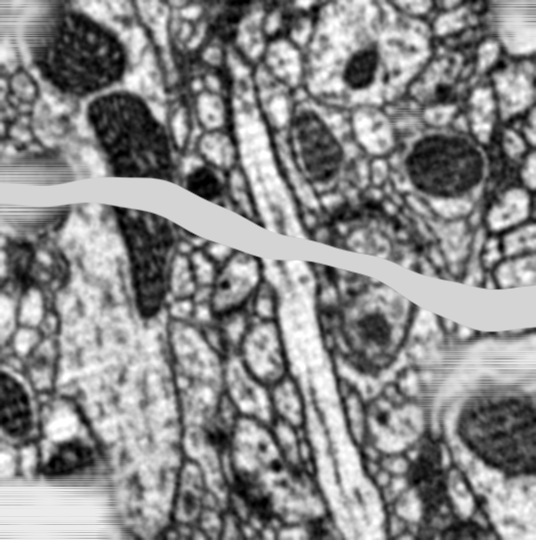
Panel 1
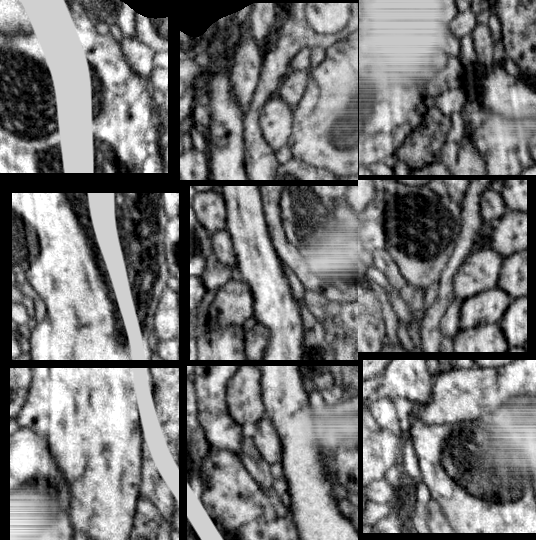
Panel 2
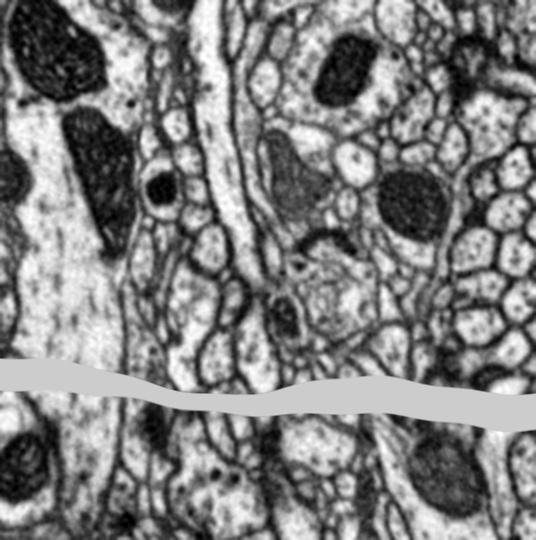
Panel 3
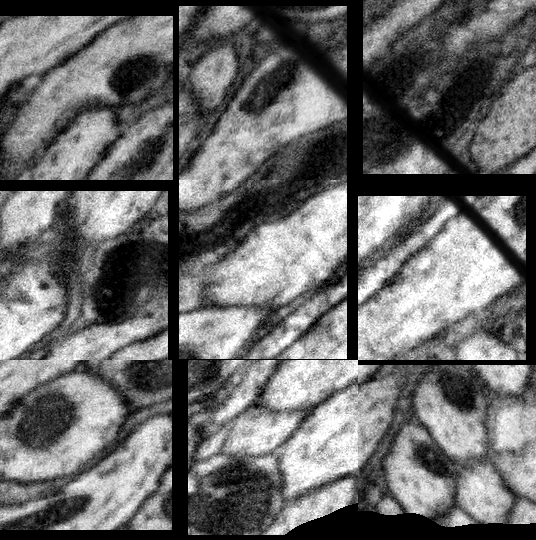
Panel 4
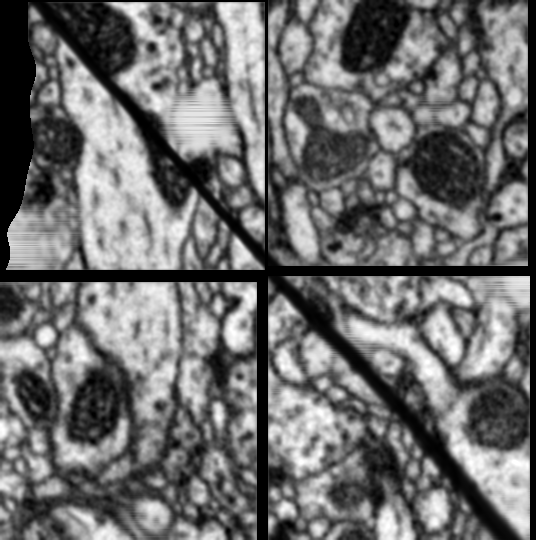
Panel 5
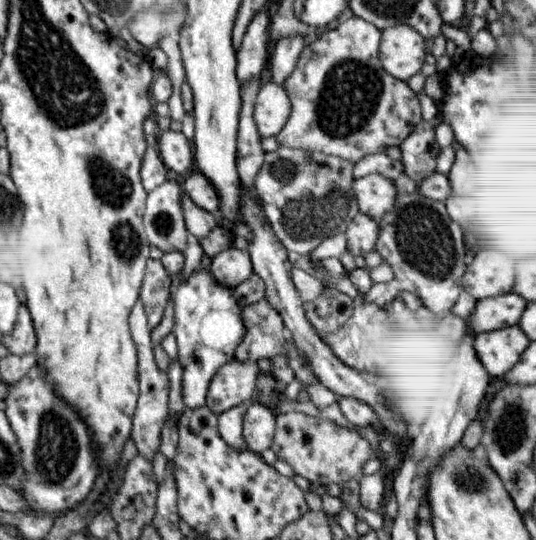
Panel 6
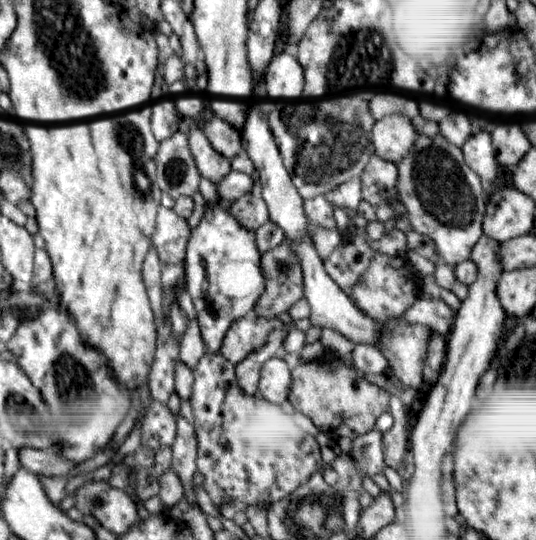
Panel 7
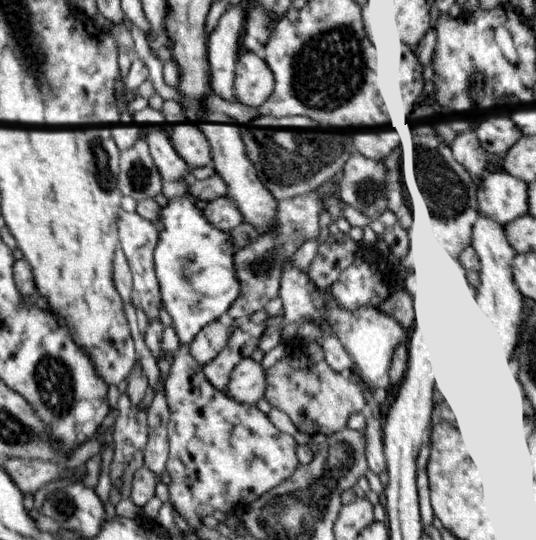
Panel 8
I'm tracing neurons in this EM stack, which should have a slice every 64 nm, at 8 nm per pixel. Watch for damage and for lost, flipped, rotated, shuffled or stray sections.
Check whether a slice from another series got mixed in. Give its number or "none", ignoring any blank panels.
4

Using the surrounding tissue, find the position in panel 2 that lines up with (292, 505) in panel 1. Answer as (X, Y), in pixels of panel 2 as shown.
(266, 539)

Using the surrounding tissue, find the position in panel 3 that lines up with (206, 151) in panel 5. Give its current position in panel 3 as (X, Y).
(166, 168)

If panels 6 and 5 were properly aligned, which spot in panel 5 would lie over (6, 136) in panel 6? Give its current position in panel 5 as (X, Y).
(54, 67)

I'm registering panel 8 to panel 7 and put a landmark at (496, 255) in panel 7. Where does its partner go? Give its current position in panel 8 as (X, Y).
(499, 240)

